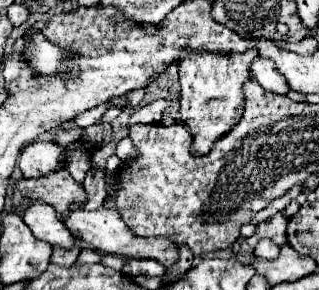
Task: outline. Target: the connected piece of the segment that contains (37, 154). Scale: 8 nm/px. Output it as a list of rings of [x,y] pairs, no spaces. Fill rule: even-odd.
[[[32,142],[20,152],[20,172],[24,178],[40,178],[64,166],[64,150],[54,142]]]

